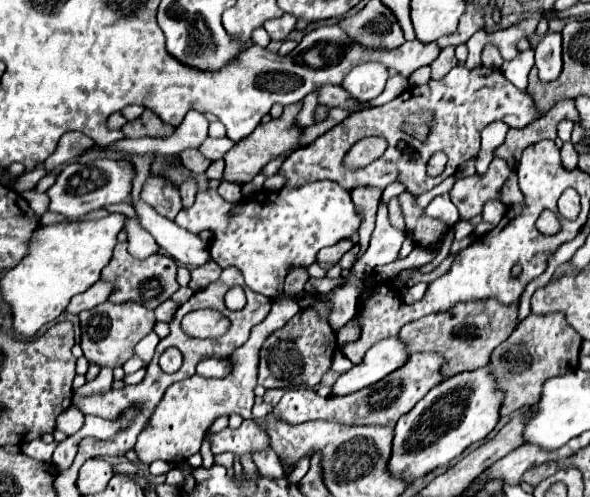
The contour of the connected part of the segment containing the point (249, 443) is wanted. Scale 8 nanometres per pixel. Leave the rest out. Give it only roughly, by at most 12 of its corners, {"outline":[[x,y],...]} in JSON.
{"outline":[[254,420],[210,436],[212,452],[236,456],[270,450],[266,428]]}

